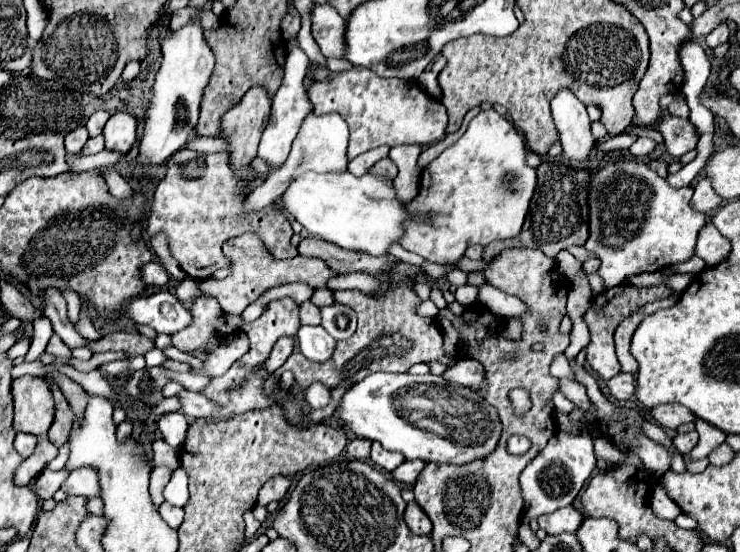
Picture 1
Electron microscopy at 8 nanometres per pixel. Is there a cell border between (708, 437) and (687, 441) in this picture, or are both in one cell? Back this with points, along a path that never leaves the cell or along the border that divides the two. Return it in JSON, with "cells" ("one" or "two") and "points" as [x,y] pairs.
{"cells":"two","points":[[680,454],[688,453],[697,446],[697,443],[699,442],[699,434],[696,430]]}

